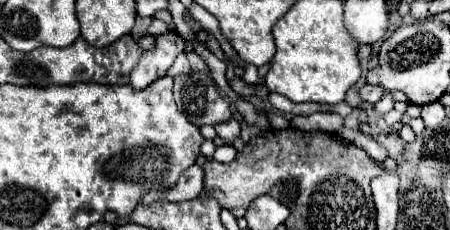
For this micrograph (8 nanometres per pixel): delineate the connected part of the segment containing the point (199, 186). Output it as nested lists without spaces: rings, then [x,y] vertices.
[[[192,165],[180,179],[178,183],[166,191],[166,193],[146,193],[142,197],[142,203],[154,203],[158,199],[168,199],[168,201],[190,201],[206,193],[206,183],[204,183],[204,169],[200,165]]]

